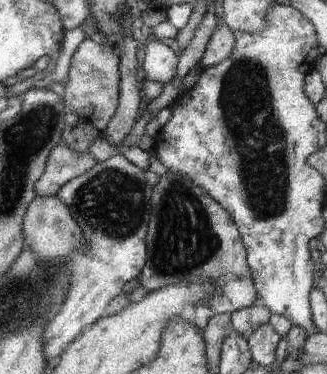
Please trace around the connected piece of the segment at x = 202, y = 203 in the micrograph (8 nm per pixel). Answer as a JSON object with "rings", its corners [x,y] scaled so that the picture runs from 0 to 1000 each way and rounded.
{"rings":[[[511,449],[459,524],[450,695],[419,738],[425,794],[508,765],[651,759],[664,781],[627,813],[651,837],[709,840],[792,807],[752,668],[706,580],[621,503]]]}

